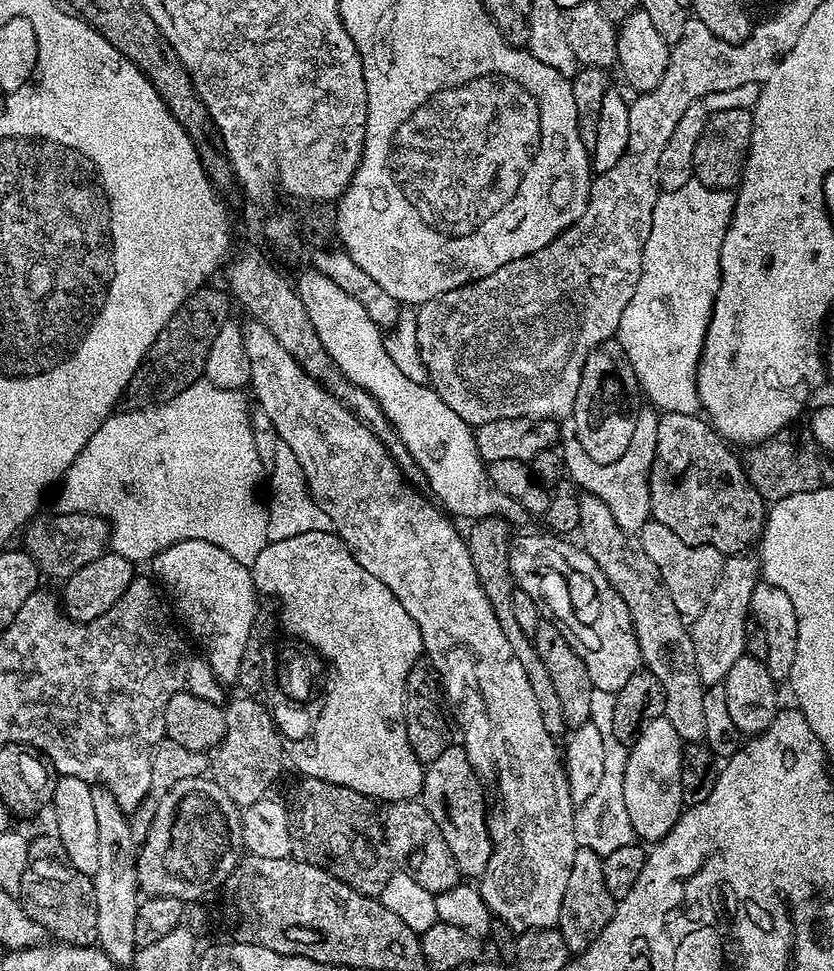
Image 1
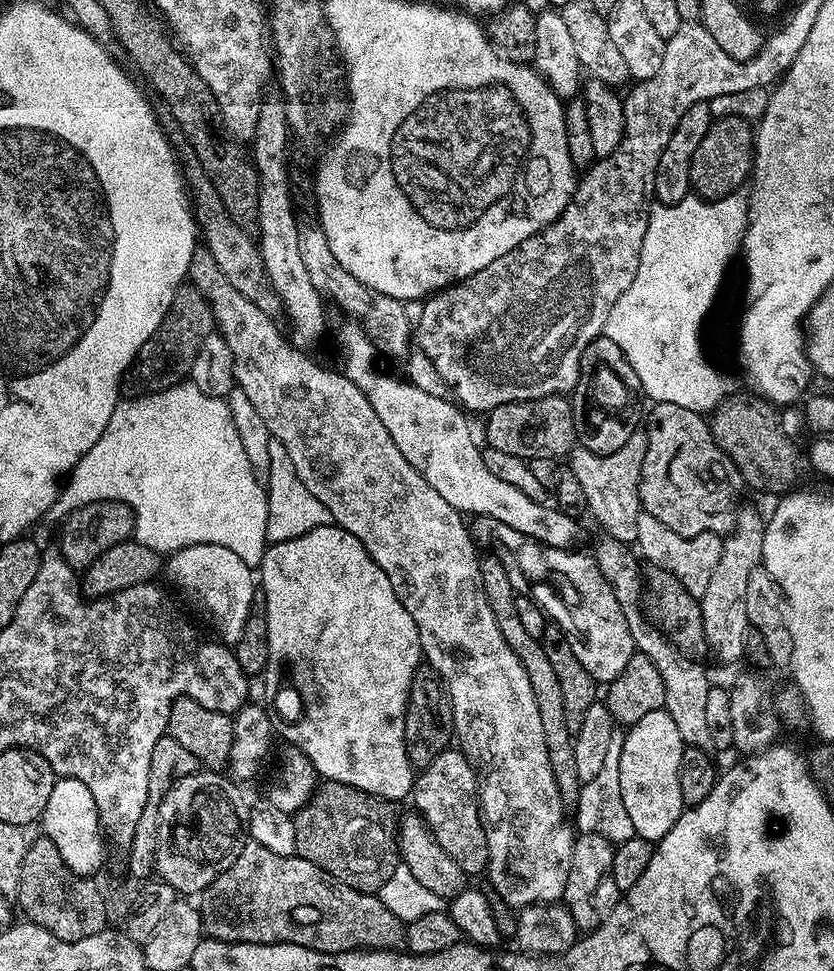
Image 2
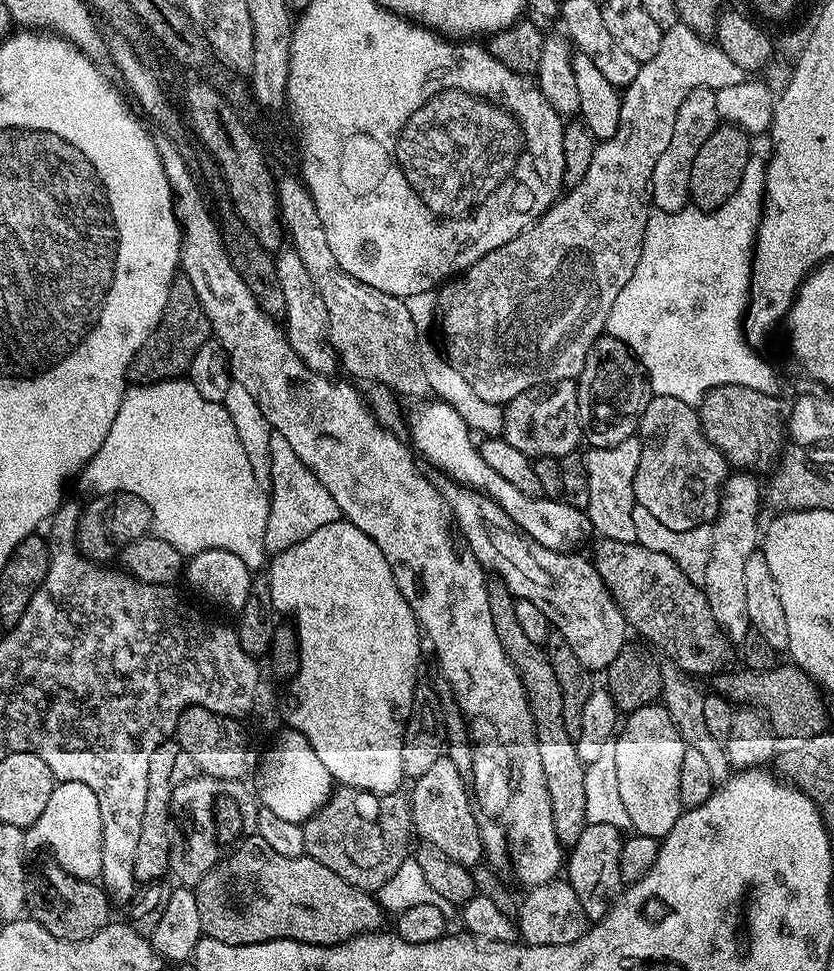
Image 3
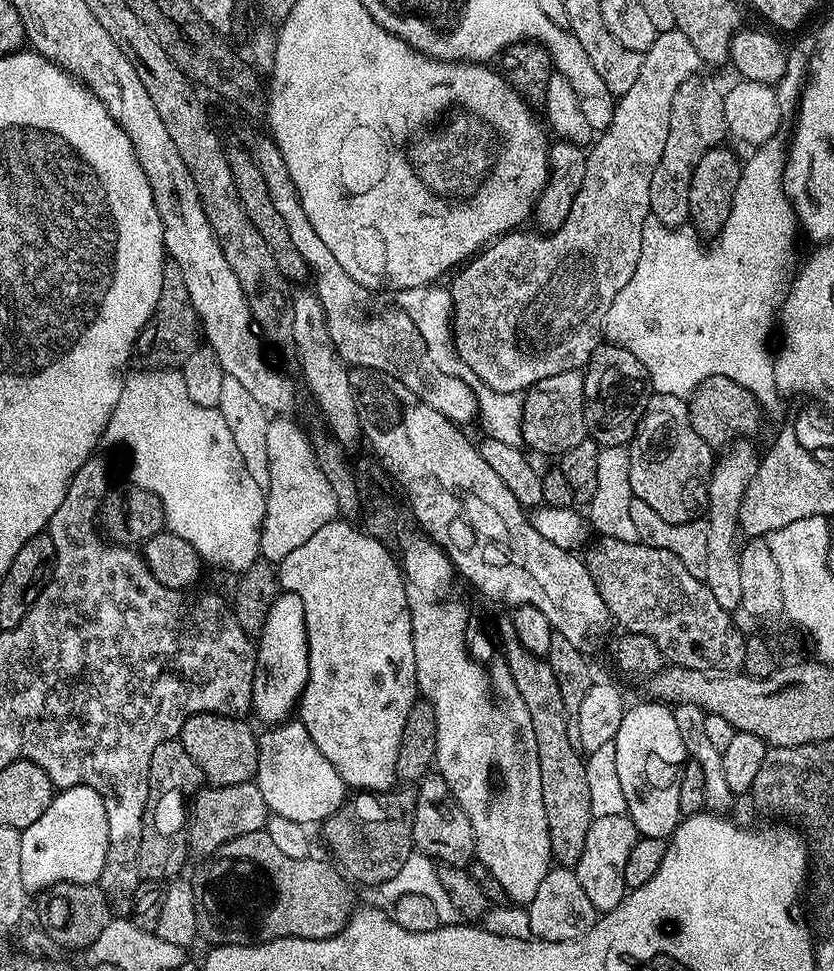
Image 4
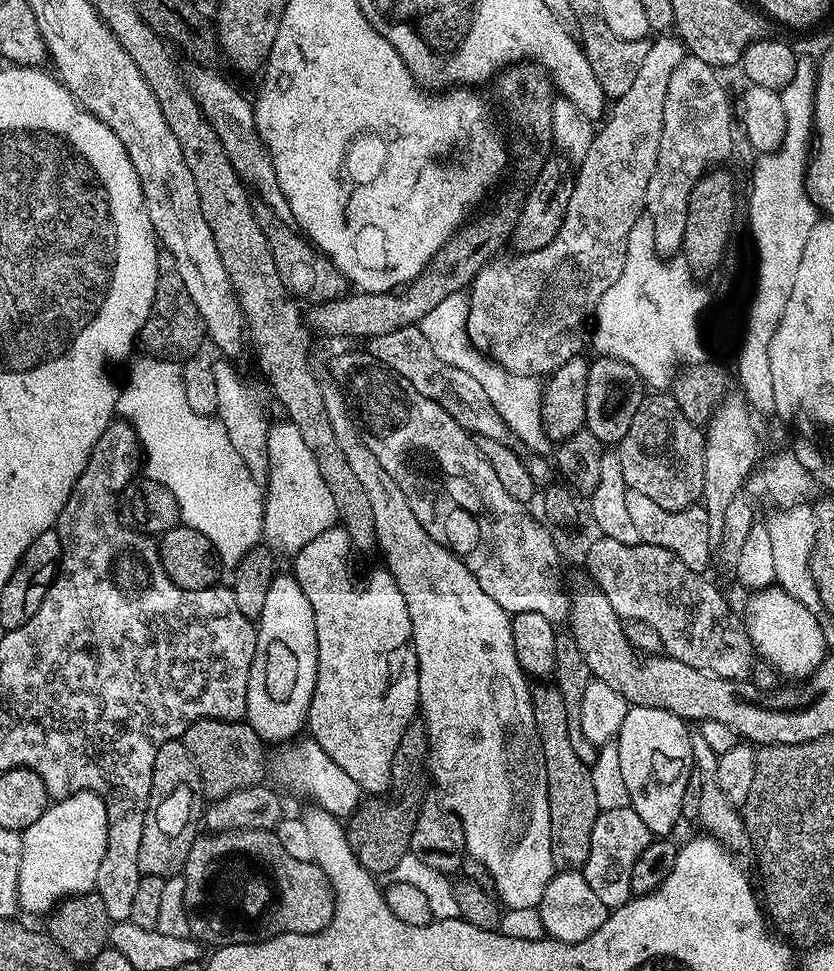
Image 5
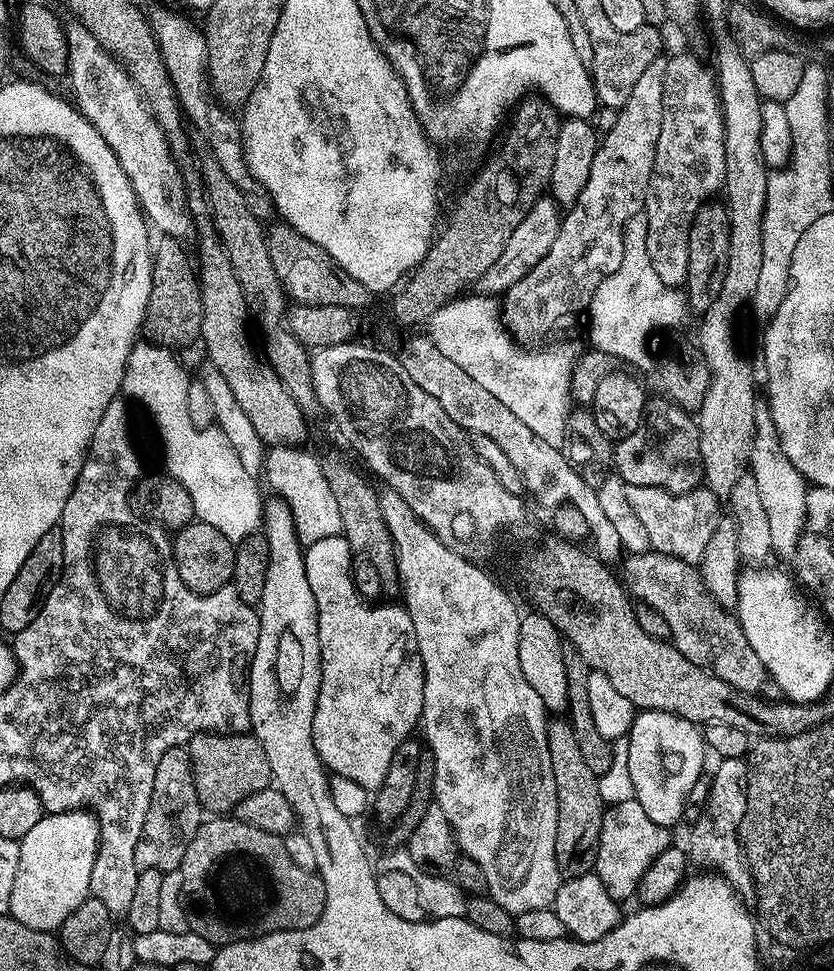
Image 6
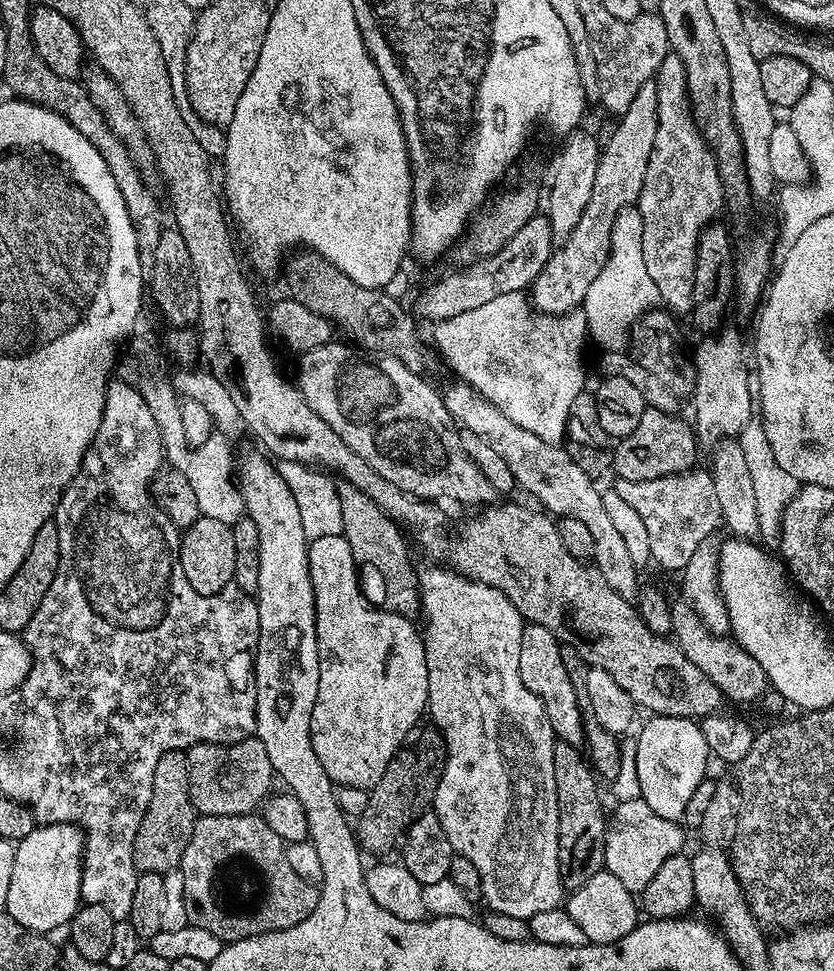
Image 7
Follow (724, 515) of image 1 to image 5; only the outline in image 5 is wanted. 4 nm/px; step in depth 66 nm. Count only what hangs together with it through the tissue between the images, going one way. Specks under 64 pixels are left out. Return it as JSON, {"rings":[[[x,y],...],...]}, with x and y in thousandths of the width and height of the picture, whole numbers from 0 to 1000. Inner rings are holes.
{"rings":[[[782,406],[773,411],[751,451],[741,458],[741,469],[746,476],[746,492],[753,506],[775,509],[775,513],[789,517],[794,525],[817,527],[831,522],[841,514],[844,495],[844,445],[832,435],[827,435],[827,430],[818,426],[818,422],[813,422],[809,407]]]}

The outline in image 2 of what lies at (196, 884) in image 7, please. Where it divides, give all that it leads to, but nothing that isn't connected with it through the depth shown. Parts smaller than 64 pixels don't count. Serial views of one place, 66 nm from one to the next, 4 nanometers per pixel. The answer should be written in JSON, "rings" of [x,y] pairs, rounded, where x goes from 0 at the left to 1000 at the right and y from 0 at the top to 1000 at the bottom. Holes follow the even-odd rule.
{"rings":[[[301,867],[294,868],[282,878],[278,891],[245,916],[237,934],[243,959],[272,972],[356,972],[382,980],[426,980],[475,978],[486,971],[487,952],[459,932],[454,922],[424,917],[424,912],[415,912],[415,908],[360,882],[324,880],[324,875]]]}

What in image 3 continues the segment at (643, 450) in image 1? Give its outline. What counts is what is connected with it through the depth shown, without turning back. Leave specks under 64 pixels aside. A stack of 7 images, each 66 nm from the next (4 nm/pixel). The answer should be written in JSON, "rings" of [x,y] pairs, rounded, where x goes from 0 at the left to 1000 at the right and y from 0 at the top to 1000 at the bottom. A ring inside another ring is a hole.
{"rings":[[[766,448],[741,455],[741,459],[706,460],[699,467],[700,483],[705,489],[705,522],[710,547],[716,553],[736,558],[763,559],[760,550],[760,488],[767,471]]]}

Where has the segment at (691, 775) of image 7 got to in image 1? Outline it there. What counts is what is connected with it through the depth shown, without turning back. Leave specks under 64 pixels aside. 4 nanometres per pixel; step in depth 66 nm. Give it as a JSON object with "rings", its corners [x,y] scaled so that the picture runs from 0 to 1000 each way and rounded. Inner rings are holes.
{"rings":[[[797,736],[776,742],[753,770],[748,798],[751,838],[755,838],[755,851],[760,851],[764,862],[769,866],[790,867],[813,847],[815,837],[821,831],[815,800],[819,775],[820,766],[813,752],[803,748]]]}

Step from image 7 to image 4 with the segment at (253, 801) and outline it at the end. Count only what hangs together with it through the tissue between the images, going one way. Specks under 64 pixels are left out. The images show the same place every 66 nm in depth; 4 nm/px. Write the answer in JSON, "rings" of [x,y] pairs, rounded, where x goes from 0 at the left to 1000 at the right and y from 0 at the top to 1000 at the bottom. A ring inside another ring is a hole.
{"rings":[[[255,733],[233,735],[223,739],[213,759],[216,767],[233,781],[240,798],[254,809],[281,809],[299,806],[307,798],[309,789],[308,755],[302,755],[296,740],[267,737]]]}

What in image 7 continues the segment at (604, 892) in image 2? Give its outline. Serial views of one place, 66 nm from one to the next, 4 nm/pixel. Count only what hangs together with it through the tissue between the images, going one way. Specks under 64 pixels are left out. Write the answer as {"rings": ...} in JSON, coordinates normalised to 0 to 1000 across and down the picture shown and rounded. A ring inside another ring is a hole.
{"rings":[[[770,823],[746,825],[737,831],[739,833],[735,836],[733,833],[731,839],[728,841],[729,858],[724,868],[724,894],[731,900],[736,900],[741,907],[746,908],[746,912],[751,912],[751,917],[765,921],[772,916],[775,908],[779,908],[779,904],[784,904],[784,899],[794,892],[794,888],[799,888],[799,884],[817,881],[819,873],[815,872],[820,869],[823,857],[812,846],[784,838],[784,834],[779,834],[779,830],[775,830],[775,826]]]}

